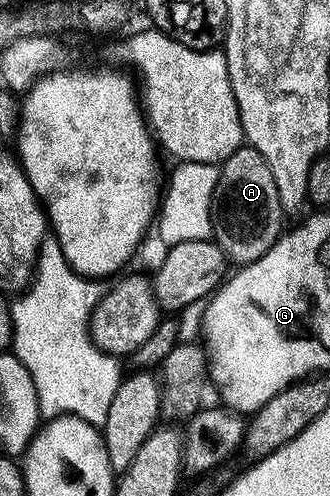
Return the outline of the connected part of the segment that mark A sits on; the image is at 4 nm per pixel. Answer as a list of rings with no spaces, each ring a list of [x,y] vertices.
[[[243,144],[235,152],[231,152],[231,156],[227,156],[227,160],[220,163],[220,168],[219,184],[215,184],[213,193],[212,241],[217,242],[219,248],[223,248],[230,263],[242,267],[259,260],[259,256],[266,254],[283,233],[283,207],[279,200],[279,188],[275,188],[275,176],[271,176],[271,167],[268,166],[267,160],[263,160],[261,153],[251,145]]]

